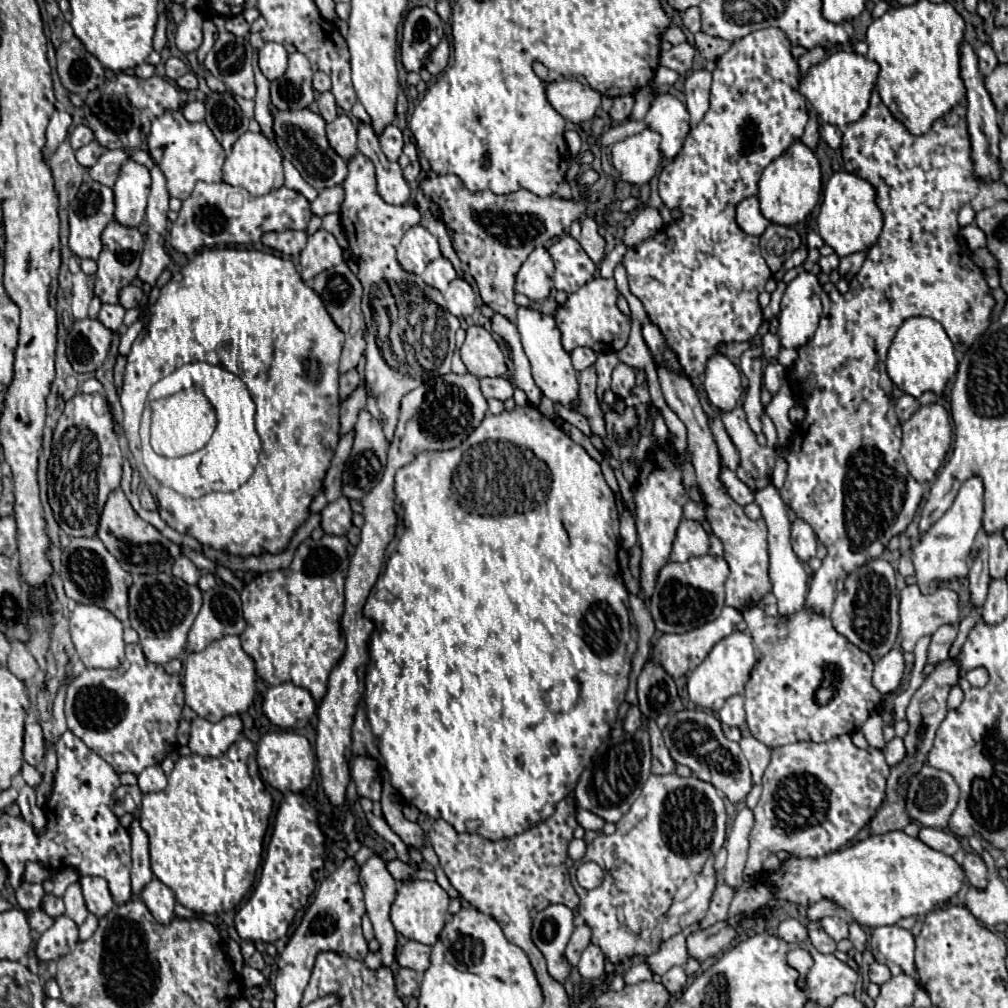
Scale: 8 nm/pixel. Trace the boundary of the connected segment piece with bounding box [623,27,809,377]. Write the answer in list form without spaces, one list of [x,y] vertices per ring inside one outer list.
[[[769,27],[769,29],[761,29],[761,31],[753,31],[749,35],[745,35],[743,39],[731,43],[731,47],[717,59],[717,67],[713,71],[713,85],[711,85],[711,107],[709,111],[705,113],[703,121],[689,131],[687,139],[685,139],[685,145],[681,149],[681,153],[663,167],[661,175],[659,175],[659,197],[661,197],[663,204],[667,205],[669,209],[679,209],[683,213],[683,219],[679,221],[673,221],[671,225],[667,225],[667,231],[659,231],[657,235],[653,235],[651,239],[635,245],[635,247],[629,247],[625,257],[623,257],[623,265],[627,269],[627,277],[629,277],[629,289],[631,293],[643,303],[649,319],[663,331],[665,335],[665,341],[667,345],[677,353],[687,377],[697,377],[699,373],[705,371],[705,361],[717,353],[719,345],[721,343],[735,343],[735,341],[749,341],[759,325],[761,325],[761,307],[759,307],[759,293],[765,289],[765,283],[767,279],[771,279],[771,271],[769,267],[765,265],[765,259],[761,257],[761,251],[759,251],[759,237],[753,237],[753,235],[747,235],[739,229],[737,221],[735,221],[735,207],[745,199],[745,197],[751,197],[757,193],[757,183],[759,183],[759,177],[763,173],[763,169],[773,161],[777,159],[793,141],[801,139],[803,135],[803,129],[805,129],[805,123],[809,119],[807,115],[807,105],[805,105],[805,97],[801,97],[801,93],[797,91],[797,83],[799,83],[799,65],[797,65],[797,59],[791,55],[791,43],[787,39],[787,35],[777,29],[777,27]]]

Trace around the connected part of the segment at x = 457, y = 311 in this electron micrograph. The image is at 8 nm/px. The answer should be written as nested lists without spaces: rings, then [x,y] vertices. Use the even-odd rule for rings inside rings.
[[[457,277],[449,285],[449,289],[445,291],[445,301],[449,313],[453,313],[455,317],[469,317],[475,311],[475,293],[471,285],[461,277]]]

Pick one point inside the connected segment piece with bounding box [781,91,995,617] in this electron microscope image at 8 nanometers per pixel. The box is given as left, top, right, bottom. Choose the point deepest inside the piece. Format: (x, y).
(846, 476)

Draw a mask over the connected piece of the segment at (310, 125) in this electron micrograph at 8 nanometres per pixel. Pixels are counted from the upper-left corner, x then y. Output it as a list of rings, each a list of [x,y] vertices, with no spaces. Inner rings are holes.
[[[309,109],[297,111],[297,113],[275,113],[273,131],[277,137],[277,147],[283,153],[285,159],[289,159],[295,169],[301,173],[301,177],[315,187],[317,191],[341,185],[347,177],[347,165],[345,161],[331,149],[325,137],[325,119]]]

